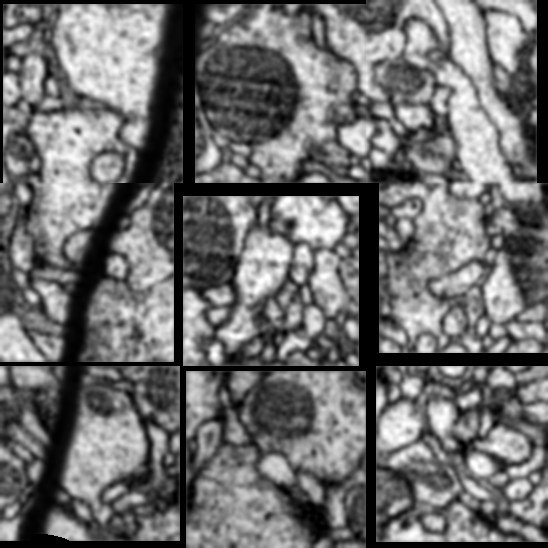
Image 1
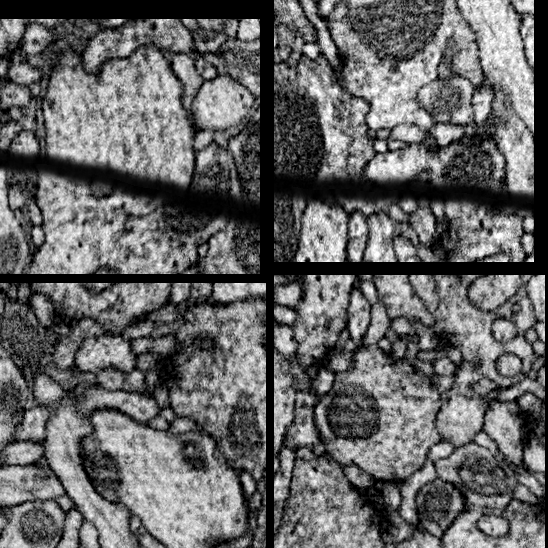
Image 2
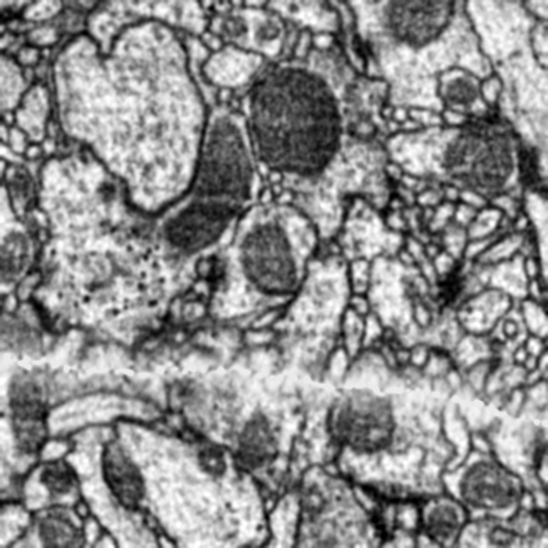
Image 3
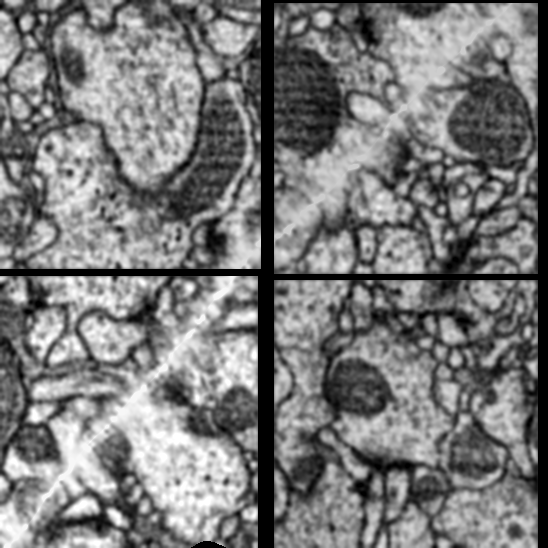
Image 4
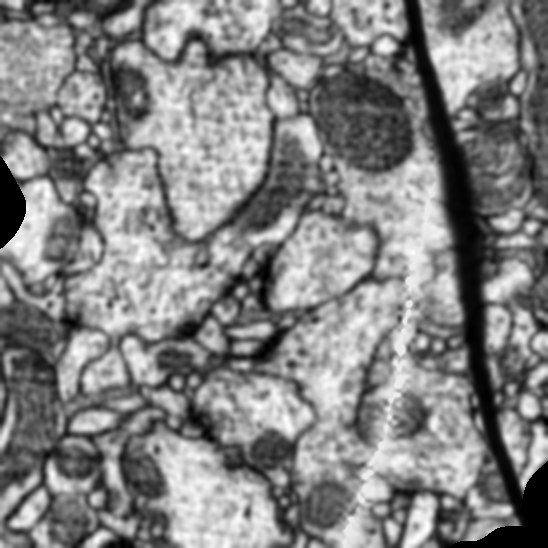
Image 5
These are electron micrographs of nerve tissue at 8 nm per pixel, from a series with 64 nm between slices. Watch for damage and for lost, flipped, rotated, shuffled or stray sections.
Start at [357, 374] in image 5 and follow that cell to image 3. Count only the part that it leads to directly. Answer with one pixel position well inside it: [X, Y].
[308, 331]

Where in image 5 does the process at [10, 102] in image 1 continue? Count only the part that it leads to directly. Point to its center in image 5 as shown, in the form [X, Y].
[76, 132]

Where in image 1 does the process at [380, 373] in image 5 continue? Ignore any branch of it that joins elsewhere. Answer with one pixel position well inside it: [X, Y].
[243, 377]

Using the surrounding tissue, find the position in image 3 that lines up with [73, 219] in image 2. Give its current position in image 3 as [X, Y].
[76, 224]

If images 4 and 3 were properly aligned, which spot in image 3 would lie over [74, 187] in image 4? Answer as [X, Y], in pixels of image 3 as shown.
[79, 223]

